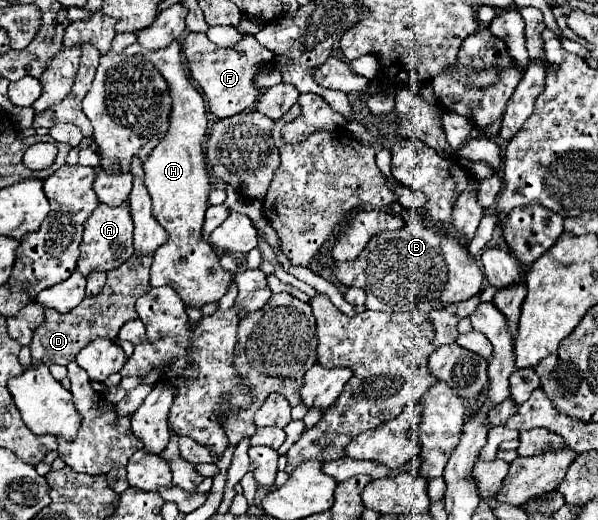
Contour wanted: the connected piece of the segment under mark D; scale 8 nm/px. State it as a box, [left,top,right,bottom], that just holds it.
[30,254,152,366]

